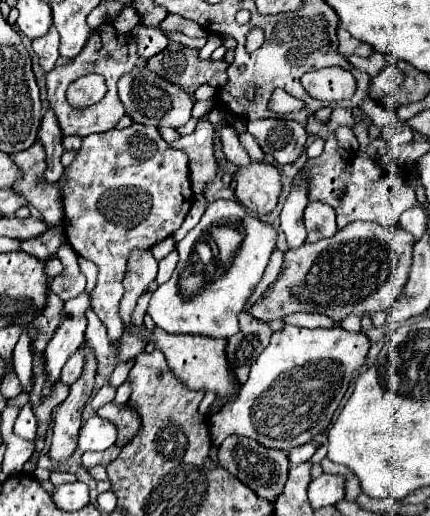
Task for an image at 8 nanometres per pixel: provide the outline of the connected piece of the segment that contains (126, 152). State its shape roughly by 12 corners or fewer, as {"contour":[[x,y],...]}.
{"contour":[[154,126],[82,140],[64,230],[112,344],[132,250],[184,222],[188,156]]}

